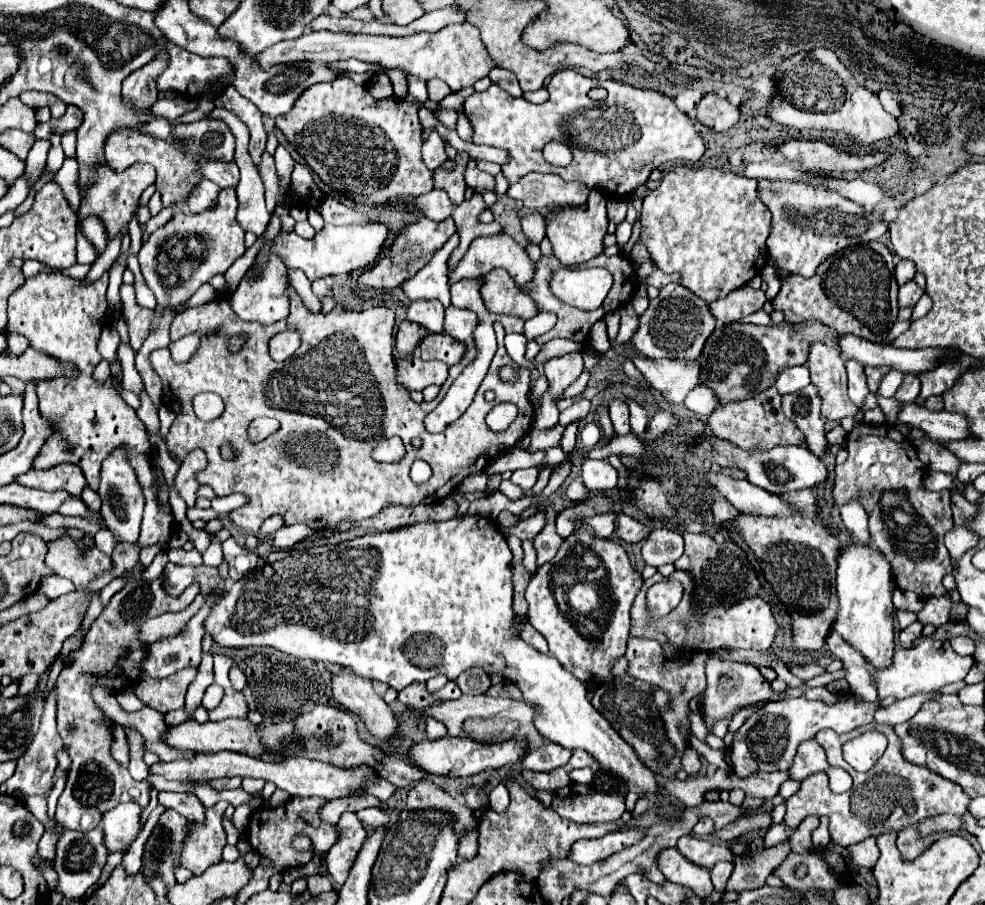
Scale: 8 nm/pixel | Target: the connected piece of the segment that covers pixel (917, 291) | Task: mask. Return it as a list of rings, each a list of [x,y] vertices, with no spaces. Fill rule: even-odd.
[[[909,280],[909,282],[905,282],[903,286],[899,286],[901,306],[915,306],[921,296],[923,296],[923,290],[917,286],[915,280]]]

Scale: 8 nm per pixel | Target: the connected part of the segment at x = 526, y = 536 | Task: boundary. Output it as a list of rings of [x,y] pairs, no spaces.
[[[537,512],[537,514],[533,514],[531,518],[527,518],[527,520],[521,520],[521,524],[519,526],[515,526],[515,528],[511,528],[509,532],[511,534],[515,534],[517,538],[521,538],[521,540],[533,540],[543,528],[545,528],[545,524],[547,524],[547,518],[545,518],[545,512]]]

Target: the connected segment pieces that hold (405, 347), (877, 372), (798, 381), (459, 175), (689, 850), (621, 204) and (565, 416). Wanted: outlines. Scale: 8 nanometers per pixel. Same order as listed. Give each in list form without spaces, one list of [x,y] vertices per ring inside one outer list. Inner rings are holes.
[[[403,320],[398,326],[395,347],[399,354],[411,355],[413,348],[417,348],[417,340],[421,336],[427,336],[427,328],[421,324],[415,324],[411,320]]]
[[[867,368],[867,384],[869,384],[869,390],[877,390],[879,388],[879,380],[889,372],[891,368]]]
[[[795,366],[795,368],[785,370],[785,372],[777,378],[775,386],[777,386],[777,390],[779,390],[781,394],[791,394],[791,392],[797,392],[797,390],[805,388],[809,382],[811,382],[811,380],[809,380],[809,368],[807,368],[807,366]]]
[[[457,152],[455,156],[455,166],[453,170],[447,170],[443,166],[439,166],[433,174],[435,178],[435,188],[437,190],[445,190],[451,198],[453,204],[461,204],[465,200],[465,168],[469,164],[469,154],[467,152]],[[463,194],[463,200],[461,200]]]
[[[683,836],[677,842],[677,850],[693,864],[711,870],[717,862],[733,862],[735,856],[727,846],[713,844],[713,842],[701,842],[691,836]]]
[[[612,197],[607,201],[607,216],[609,221],[616,225],[620,224],[626,218],[627,202],[623,198]]]
[[[577,400],[573,406],[569,406],[567,410],[563,410],[563,412],[561,412],[559,424],[567,426],[567,424],[569,424],[569,422],[573,422],[573,420],[583,420],[583,418],[589,414],[589,408],[591,408],[589,400]]]

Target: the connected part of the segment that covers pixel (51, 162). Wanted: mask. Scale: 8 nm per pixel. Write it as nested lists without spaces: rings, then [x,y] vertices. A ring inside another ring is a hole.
[[[53,134],[51,136],[51,150],[49,150],[49,156],[47,156],[47,170],[51,170],[51,172],[59,170],[63,160],[65,160],[65,154],[63,154],[63,148],[61,148],[61,136]]]

